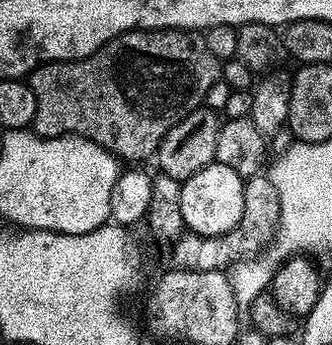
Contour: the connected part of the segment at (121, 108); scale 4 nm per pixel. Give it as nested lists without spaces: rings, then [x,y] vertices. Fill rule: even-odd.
[[[132,29],[129,33],[118,35],[110,43],[106,43],[94,55],[80,57],[77,61],[45,61],[28,74],[26,80],[32,86],[36,110],[30,129],[39,137],[85,137],[98,143],[107,153],[124,163],[144,163],[148,156],[159,150],[162,139],[186,115],[201,108],[206,99],[206,93],[216,81],[221,80],[222,63],[214,55],[210,55],[210,47],[206,47],[206,39],[199,32],[190,29]]]

